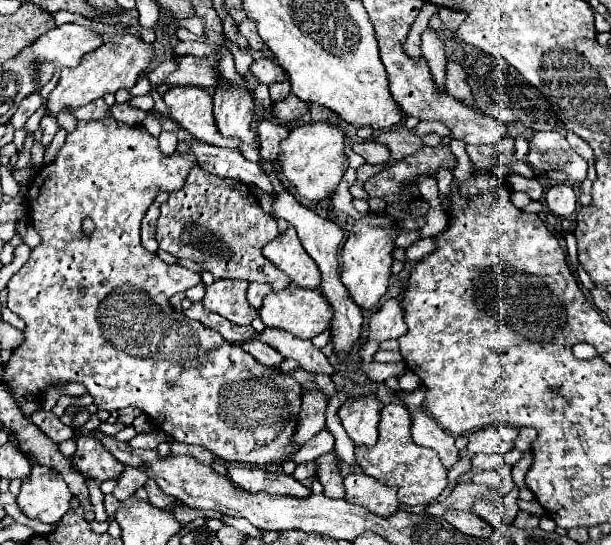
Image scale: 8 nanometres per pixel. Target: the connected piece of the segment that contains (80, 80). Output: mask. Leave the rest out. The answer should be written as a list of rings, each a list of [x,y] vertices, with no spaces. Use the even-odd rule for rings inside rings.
[[[120,32],[110,36],[110,40],[104,42],[98,50],[84,56],[84,60],[76,68],[60,72],[58,86],[52,90],[46,106],[46,114],[56,116],[62,110],[72,112],[74,108],[90,104],[96,98],[102,98],[106,92],[116,94],[122,88],[130,90],[138,82],[140,74],[148,68],[152,58],[154,58],[154,44],[144,42],[140,36],[132,32]]]

